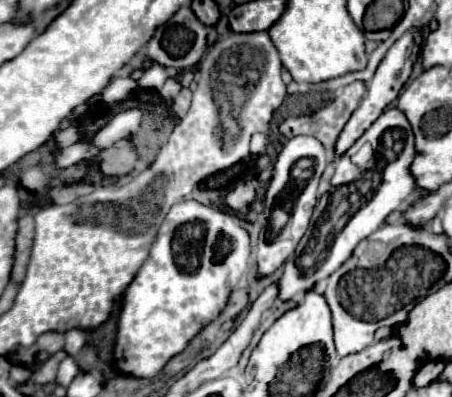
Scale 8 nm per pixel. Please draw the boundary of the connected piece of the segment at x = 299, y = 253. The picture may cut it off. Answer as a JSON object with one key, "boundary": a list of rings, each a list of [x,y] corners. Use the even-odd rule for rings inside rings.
{"boundary":[[[396,108],[384,110],[336,164],[330,190],[314,206],[310,228],[300,240],[294,258],[284,264],[284,274],[280,278],[280,300],[290,300],[292,296],[304,294],[308,288],[314,288],[314,284],[328,278],[352,256],[356,244],[384,224],[386,216],[410,196],[414,190],[414,180],[408,168],[414,154],[414,136],[406,116]],[[366,142],[370,142],[374,156],[360,168],[350,160],[350,154],[356,154]]]}

